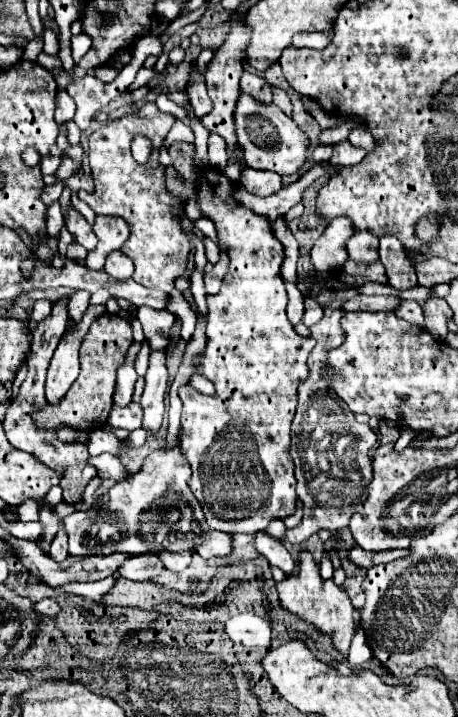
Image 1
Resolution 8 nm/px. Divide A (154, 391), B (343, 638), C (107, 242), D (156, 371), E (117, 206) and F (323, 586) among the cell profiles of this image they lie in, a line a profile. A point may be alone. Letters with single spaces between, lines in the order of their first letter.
A D
B F
C
E

